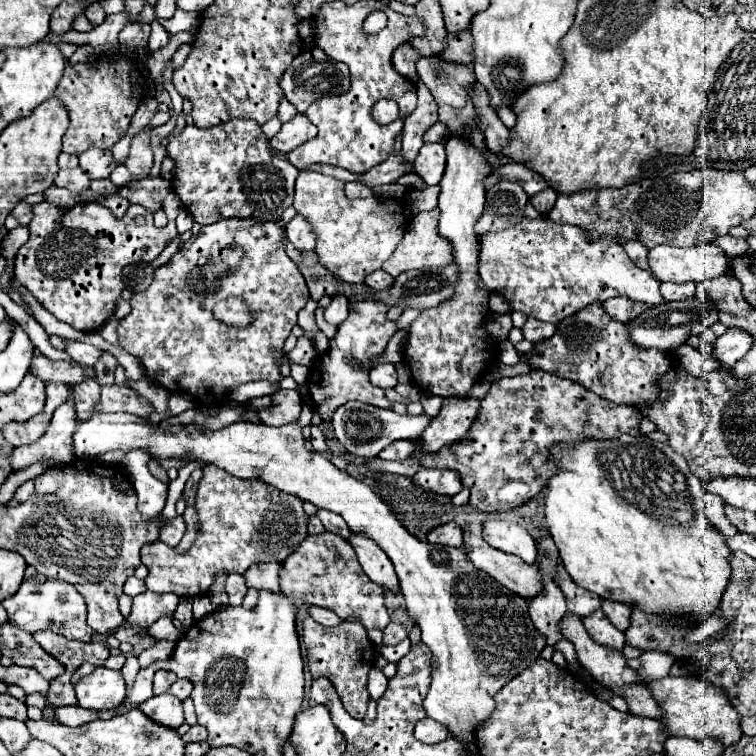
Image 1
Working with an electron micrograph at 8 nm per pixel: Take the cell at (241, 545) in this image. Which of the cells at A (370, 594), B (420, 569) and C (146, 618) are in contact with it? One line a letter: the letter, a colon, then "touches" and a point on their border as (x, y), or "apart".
A: touches (295, 548)
B: touches (256, 477)
C: touches (163, 592)

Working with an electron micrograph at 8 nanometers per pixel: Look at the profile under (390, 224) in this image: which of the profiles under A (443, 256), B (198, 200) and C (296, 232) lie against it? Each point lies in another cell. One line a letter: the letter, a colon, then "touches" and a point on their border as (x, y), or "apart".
A: touches (396, 244)
B: touches (293, 187)
C: touches (309, 228)

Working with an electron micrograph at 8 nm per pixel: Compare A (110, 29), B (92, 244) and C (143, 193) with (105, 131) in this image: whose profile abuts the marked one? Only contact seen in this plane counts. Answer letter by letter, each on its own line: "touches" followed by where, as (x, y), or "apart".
A: touches (107, 54)
B: apart
C: apart

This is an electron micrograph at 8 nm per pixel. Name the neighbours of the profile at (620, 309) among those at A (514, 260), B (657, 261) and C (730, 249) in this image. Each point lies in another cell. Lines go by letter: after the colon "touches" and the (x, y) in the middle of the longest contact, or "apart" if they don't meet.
A: touches (628, 299)
B: apart
C: apart

